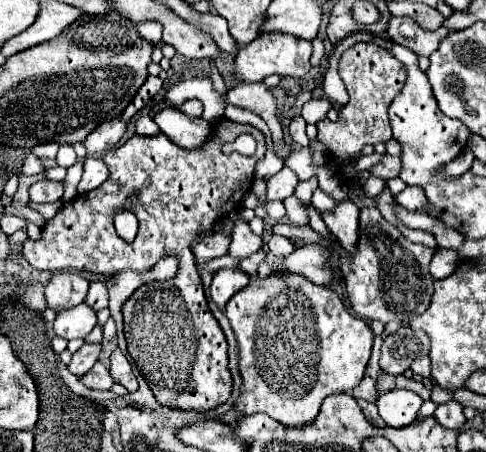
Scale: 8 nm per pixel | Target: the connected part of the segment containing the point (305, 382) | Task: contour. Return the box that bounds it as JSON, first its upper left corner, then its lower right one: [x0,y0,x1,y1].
[226,273,374,427]

